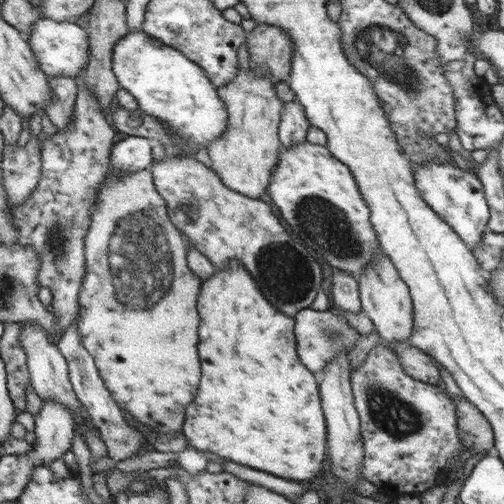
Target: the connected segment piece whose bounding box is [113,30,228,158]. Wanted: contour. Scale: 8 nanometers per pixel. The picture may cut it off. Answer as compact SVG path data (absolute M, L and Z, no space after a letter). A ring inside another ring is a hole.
M129 30L129 34L114 46L113 52L114 74L121 88L136 98L138 109L148 116L160 118L160 122L166 122L182 140L190 144L188 149L178 145L174 145L174 148L166 146L169 154L196 158L202 150L208 149L210 142L224 134L228 126L228 109L222 98L218 97L214 82L192 59L142 30Z

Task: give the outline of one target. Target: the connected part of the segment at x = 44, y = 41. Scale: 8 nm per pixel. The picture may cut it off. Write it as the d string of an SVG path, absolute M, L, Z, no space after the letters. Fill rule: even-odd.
M43 15L38 16L32 23L34 26L26 41L30 43L30 49L39 60L39 66L47 75L68 76L74 79L80 72L87 72L91 62L91 52L86 27L78 25L77 22L54 22L54 19Z

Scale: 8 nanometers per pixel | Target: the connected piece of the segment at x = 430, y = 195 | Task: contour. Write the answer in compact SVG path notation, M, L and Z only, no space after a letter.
M430 160L426 164L414 163L414 167L416 167L414 179L416 179L418 193L423 196L430 208L442 217L468 246L474 247L482 244L482 236L488 231L486 226L490 211L483 184L476 172L465 171L456 163L448 164L448 162L438 162L438 160Z

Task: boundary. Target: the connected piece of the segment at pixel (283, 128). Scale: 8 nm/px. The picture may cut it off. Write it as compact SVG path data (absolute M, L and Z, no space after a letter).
M297 100L284 103L282 120L278 128L279 139L283 146L296 146L306 141L310 125L309 120L305 117L303 106Z

